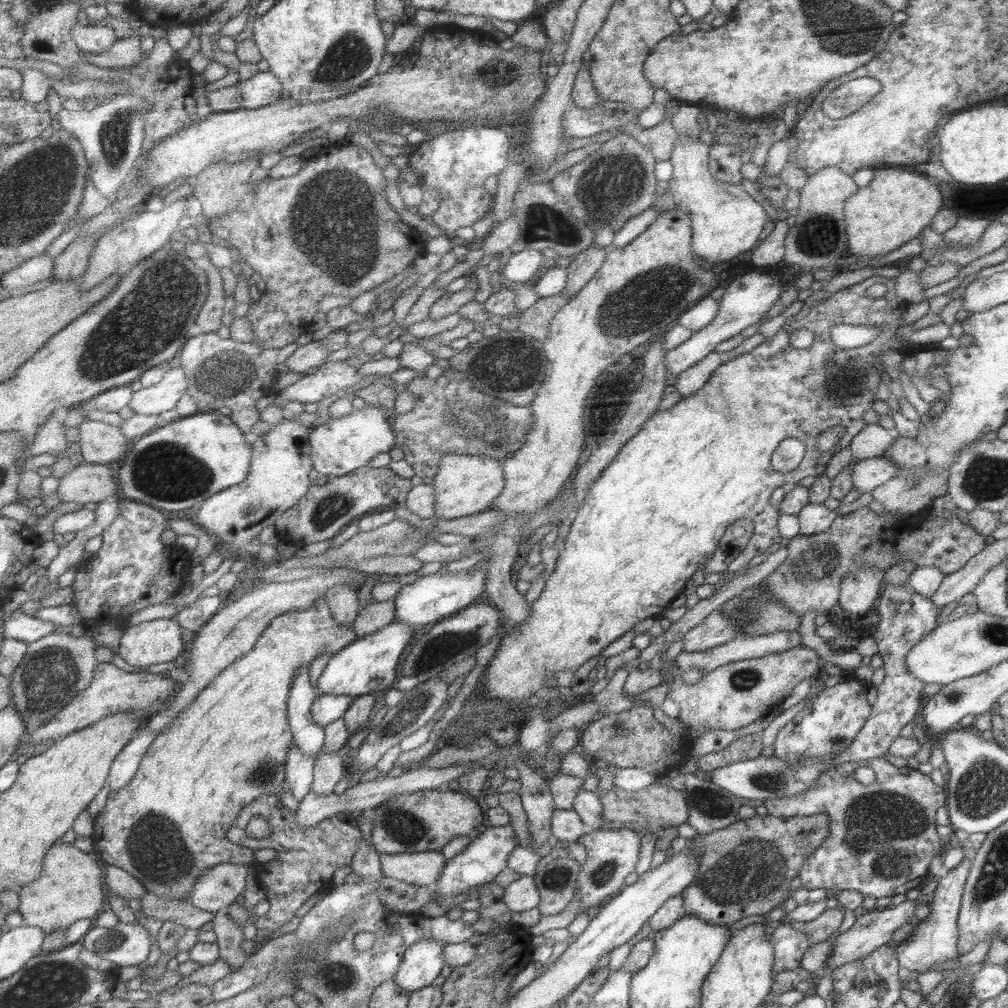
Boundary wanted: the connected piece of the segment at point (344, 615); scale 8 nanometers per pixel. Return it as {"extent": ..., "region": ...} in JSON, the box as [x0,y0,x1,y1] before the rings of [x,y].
{"extent":[323,584,361,627],"region":[[[347,584],[333,585],[325,591],[323,600],[329,607],[332,620],[343,627],[352,627],[361,606],[356,591],[349,589]]]}

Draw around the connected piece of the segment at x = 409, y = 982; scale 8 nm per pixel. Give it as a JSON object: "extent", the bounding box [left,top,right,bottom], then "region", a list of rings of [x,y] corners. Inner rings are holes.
{"extent":[394,939,445,993],"region":[[[421,939],[414,942],[404,951],[397,973],[394,974],[394,984],[410,993],[429,986],[445,966],[443,963],[443,946],[445,942]]]}

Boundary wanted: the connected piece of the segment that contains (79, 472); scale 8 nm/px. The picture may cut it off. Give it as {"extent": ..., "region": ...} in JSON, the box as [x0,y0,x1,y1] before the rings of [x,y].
{"extent":[57,461,120,504],"region":[[[84,461],[60,478],[57,493],[65,502],[99,504],[120,493],[120,486],[108,465]]]}

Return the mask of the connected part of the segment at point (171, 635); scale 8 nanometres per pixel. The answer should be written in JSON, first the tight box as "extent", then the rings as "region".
{"extent":[117,618,187,668],"region":[[[161,618],[127,627],[118,642],[117,653],[129,665],[147,668],[161,662],[181,662],[187,646],[180,623]]]}

